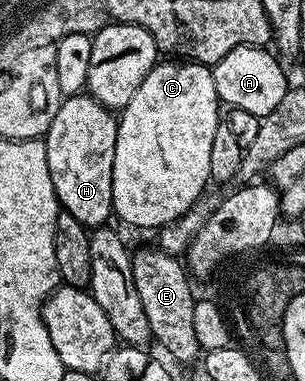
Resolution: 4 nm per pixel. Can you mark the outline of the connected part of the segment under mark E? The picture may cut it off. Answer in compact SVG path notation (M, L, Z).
M158 249L136 250L131 256L131 264L133 285L137 289L137 297L141 297L141 309L145 309L152 340L156 344L159 342L177 362L191 363L195 358L196 362L201 355L197 332L193 330L193 309L197 295L191 292L192 280L186 266L168 251Z

